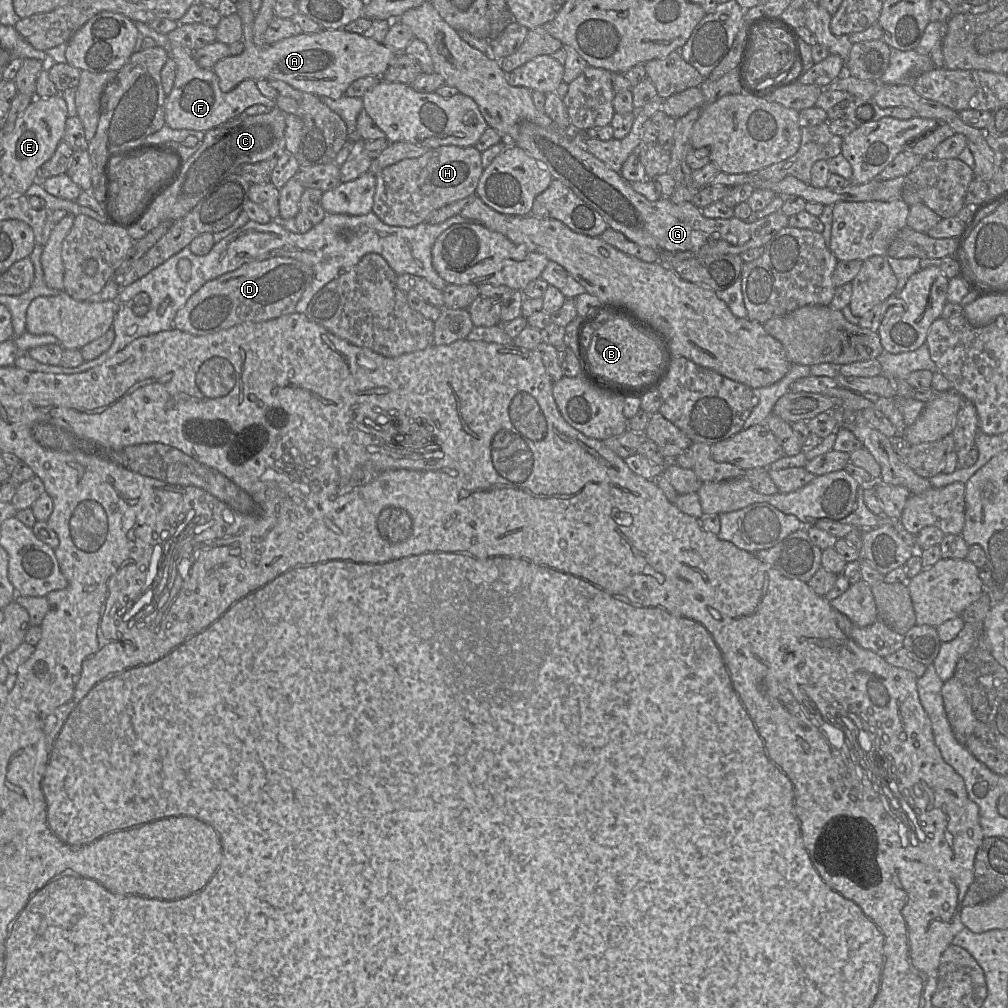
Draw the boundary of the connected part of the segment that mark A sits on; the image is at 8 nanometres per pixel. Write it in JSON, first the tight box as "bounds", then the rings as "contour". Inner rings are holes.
{"bounds":[213,29,396,100],"contour":[[[323,29],[318,33],[300,33],[267,47],[246,41],[240,55],[219,60],[213,70],[223,92],[233,90],[244,80],[280,80],[291,87],[334,100],[343,95],[352,82],[366,76],[382,77],[396,53],[369,37],[345,29]]]}

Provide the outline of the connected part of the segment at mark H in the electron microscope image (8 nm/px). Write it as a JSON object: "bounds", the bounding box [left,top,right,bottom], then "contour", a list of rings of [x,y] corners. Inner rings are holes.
{"bounds":[372,146,483,227],"contour":[[[475,146],[429,149],[418,158],[401,160],[376,175],[372,211],[390,226],[414,227],[425,223],[433,211],[475,195],[483,170],[481,152]]]}

